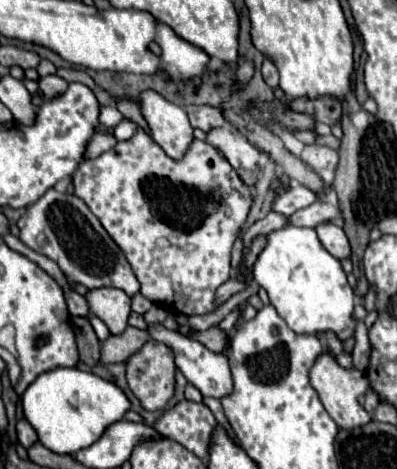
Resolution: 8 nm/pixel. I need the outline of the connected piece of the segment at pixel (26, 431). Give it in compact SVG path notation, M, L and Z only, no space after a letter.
M20 419L20 421L18 421L16 431L18 431L18 441L20 441L24 447L30 447L30 445L36 441L36 431L32 429L32 425L30 425L26 419Z

